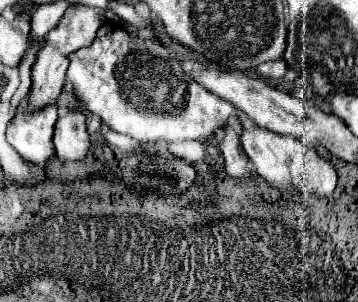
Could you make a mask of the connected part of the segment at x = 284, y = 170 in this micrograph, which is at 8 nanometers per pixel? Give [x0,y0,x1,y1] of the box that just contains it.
[241,124,337,196]

